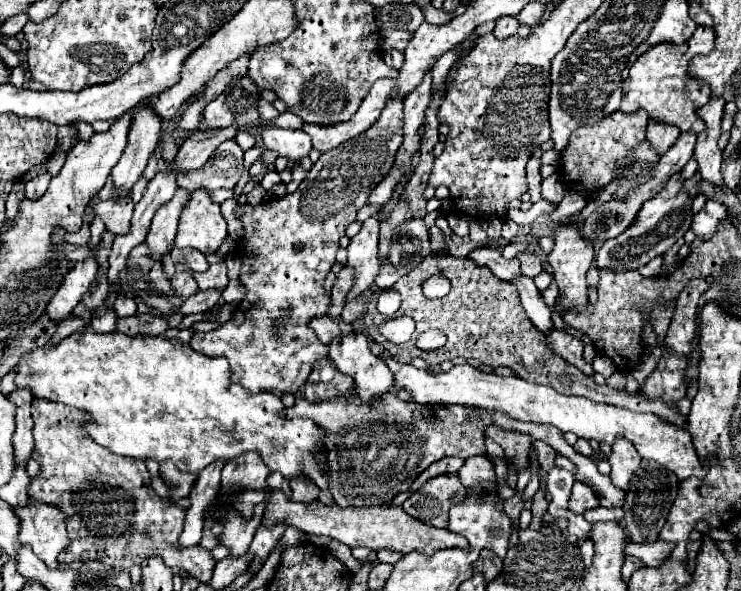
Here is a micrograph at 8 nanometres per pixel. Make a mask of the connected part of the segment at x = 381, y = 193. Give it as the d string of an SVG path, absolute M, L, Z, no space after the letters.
M393 168L393 170L389 172L389 176L387 176L383 182L379 182L379 184L375 186L375 190L371 192L371 196L369 196L369 204L385 206L385 204L391 200L393 188L395 188L395 184L397 184L397 180L399 180L399 178L401 178L399 168Z

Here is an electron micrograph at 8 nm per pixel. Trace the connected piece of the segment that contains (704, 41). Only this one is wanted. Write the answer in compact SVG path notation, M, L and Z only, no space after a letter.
M697 26L689 42L681 46L673 46L665 42L661 46L653 46L651 50L647 50L641 58L637 58L637 62L633 62L629 70L629 80L625 80L625 86L623 86L621 110L633 112L643 108L653 120L675 124L681 128L681 132L695 130L699 134L705 128L705 124L699 118L697 110L709 102L711 90L705 80L693 78L689 74L689 60L697 54L707 54L713 48L713 38L715 38L713 28Z

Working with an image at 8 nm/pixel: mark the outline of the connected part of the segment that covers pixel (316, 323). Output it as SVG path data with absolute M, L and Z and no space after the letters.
M321 316L321 318L313 318L309 320L309 328L317 334L317 338L323 344L329 344L331 338L335 336L345 336L349 332L355 332L355 328L347 322L343 322L341 318L331 318L331 316Z

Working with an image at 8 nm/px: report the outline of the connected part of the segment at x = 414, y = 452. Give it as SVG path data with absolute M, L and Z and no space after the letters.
M353 390L353 398L349 402L345 396L337 396L333 400L311 404L303 396L297 396L293 406L281 410L281 418L307 418L325 430L329 456L329 486L335 502L339 506L351 508L389 504L397 494L405 492L429 464L445 456L471 458L485 454L485 426L477 428L477 424L467 420L467 414L469 412L465 406L421 406L415 402L403 402L395 394L385 394L377 402L365 404L357 396L357 390Z

